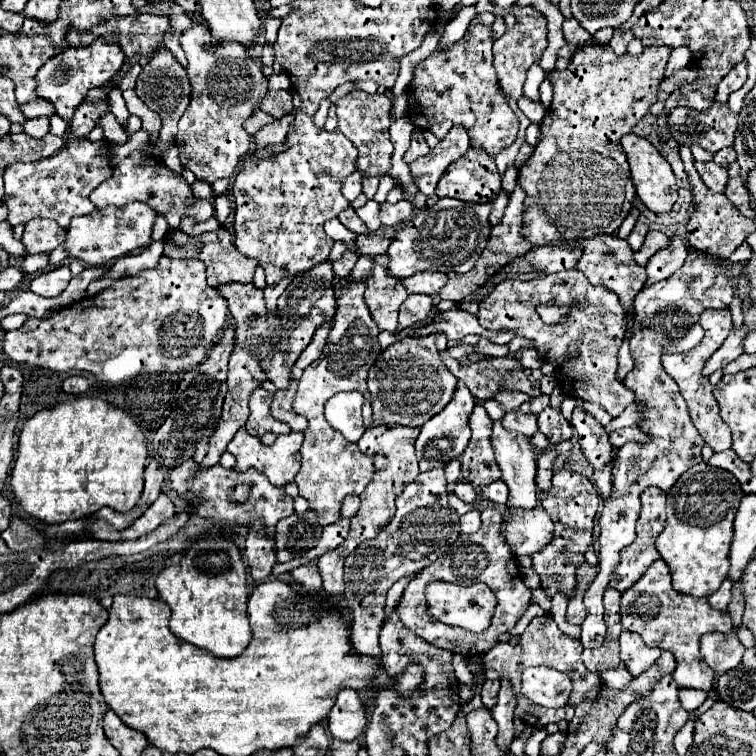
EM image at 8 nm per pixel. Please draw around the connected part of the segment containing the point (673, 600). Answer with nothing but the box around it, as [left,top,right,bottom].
[620,558,734,692]

